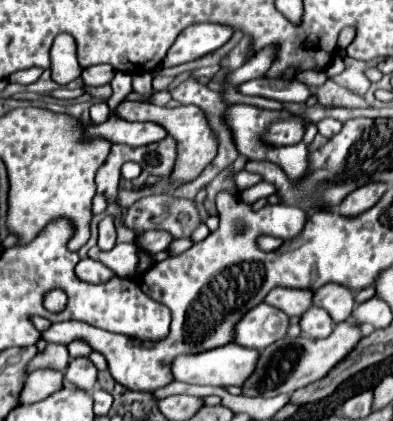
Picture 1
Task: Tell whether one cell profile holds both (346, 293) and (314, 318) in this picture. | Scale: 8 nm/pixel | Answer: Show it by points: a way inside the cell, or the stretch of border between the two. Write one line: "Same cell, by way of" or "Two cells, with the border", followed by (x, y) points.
Two cells, with the border (313, 305), (319, 306), (320, 308), (325, 308), (328, 311), (328, 314), (330, 314), (330, 316), (332, 317), (334, 324)

